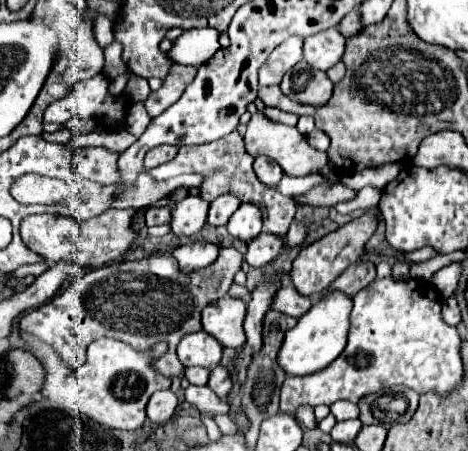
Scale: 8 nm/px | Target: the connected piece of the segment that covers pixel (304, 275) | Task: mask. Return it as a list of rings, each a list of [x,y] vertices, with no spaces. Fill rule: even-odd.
[[[368,212],[368,214],[364,214],[356,220],[350,220],[348,224],[340,226],[338,230],[326,234],[318,242],[314,242],[310,246],[304,246],[300,250],[300,254],[296,256],[296,260],[292,264],[292,270],[290,270],[290,278],[296,286],[296,290],[304,296],[314,296],[314,294],[322,292],[328,284],[332,284],[348,266],[352,266],[354,262],[360,260],[360,256],[364,254],[366,242],[370,240],[370,236],[376,230],[376,224],[378,224],[376,216],[372,212]]]

